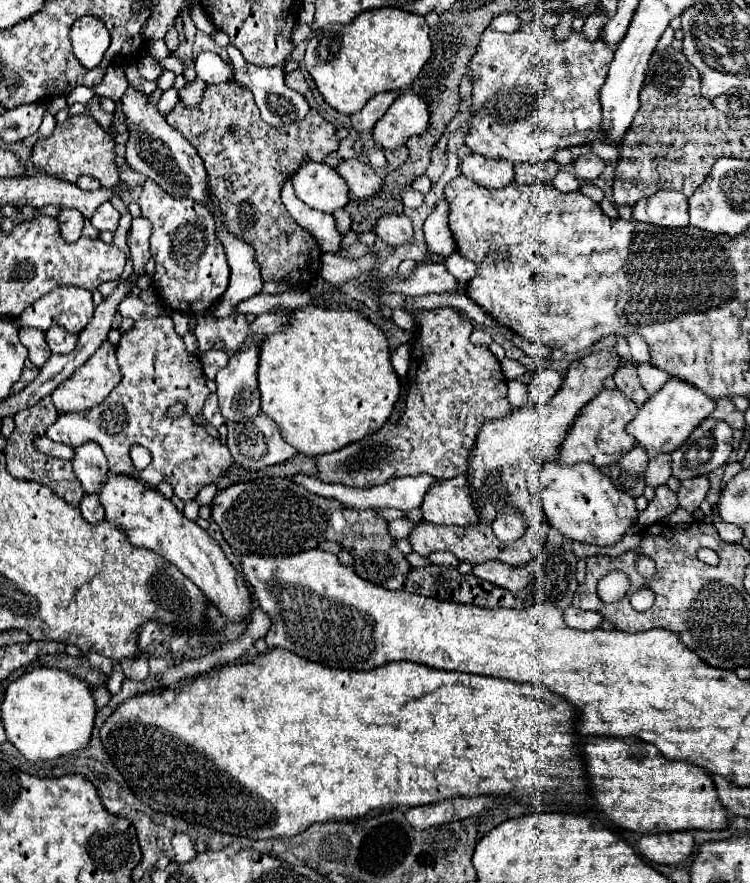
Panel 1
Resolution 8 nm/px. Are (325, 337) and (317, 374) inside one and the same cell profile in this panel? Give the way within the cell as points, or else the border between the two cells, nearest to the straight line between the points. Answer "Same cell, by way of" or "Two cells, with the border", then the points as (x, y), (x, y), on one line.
Same cell, by way of (319, 349)

